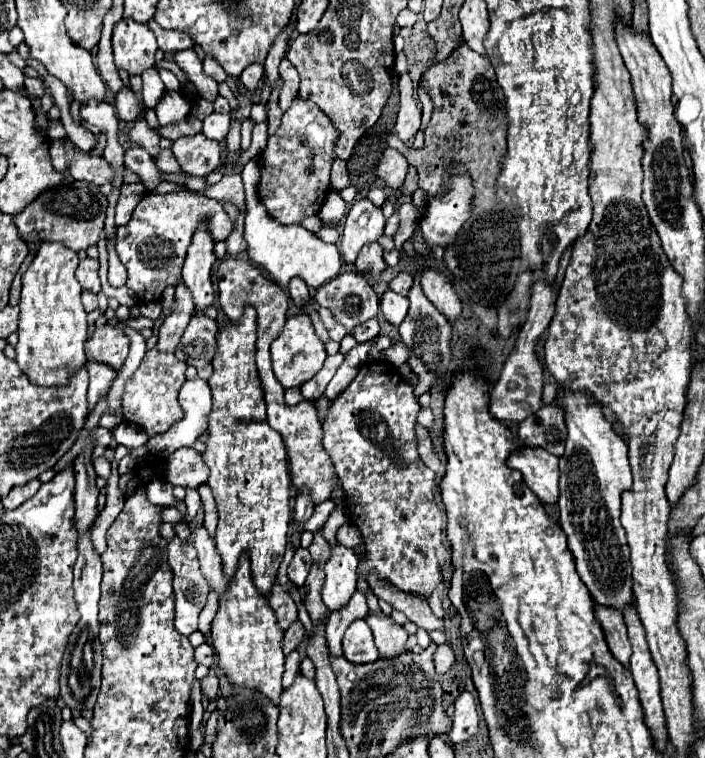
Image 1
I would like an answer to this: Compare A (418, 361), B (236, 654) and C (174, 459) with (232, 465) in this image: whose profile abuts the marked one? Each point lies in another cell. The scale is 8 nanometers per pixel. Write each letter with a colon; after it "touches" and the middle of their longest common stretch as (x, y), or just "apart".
A: apart
B: touches (250, 573)
C: touches (207, 466)

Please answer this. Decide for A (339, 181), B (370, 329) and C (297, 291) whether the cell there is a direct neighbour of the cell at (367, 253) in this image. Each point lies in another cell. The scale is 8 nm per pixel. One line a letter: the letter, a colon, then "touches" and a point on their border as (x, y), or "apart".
A: apart
B: apart
C: apart

